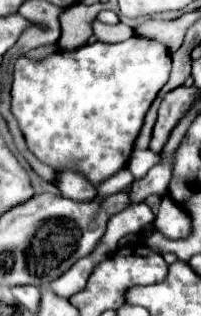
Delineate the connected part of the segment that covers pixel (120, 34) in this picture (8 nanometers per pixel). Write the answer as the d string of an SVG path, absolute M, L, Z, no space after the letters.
M95 19L93 24L93 33L99 39L99 41L105 41L105 43L119 43L119 41L125 41L133 35L133 29L125 23L117 23L117 25L107 25L107 23L101 23L99 19Z

